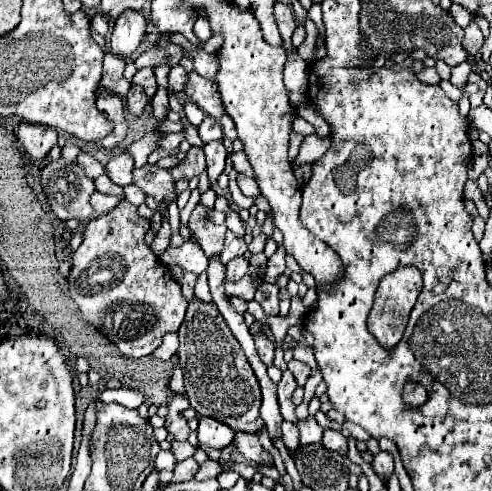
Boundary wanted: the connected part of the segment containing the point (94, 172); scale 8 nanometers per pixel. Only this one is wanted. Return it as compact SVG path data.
M81 153L77 157L77 163L85 169L85 175L91 177L91 179L95 179L95 177L99 177L103 173L103 165L93 155L89 155L89 153Z

